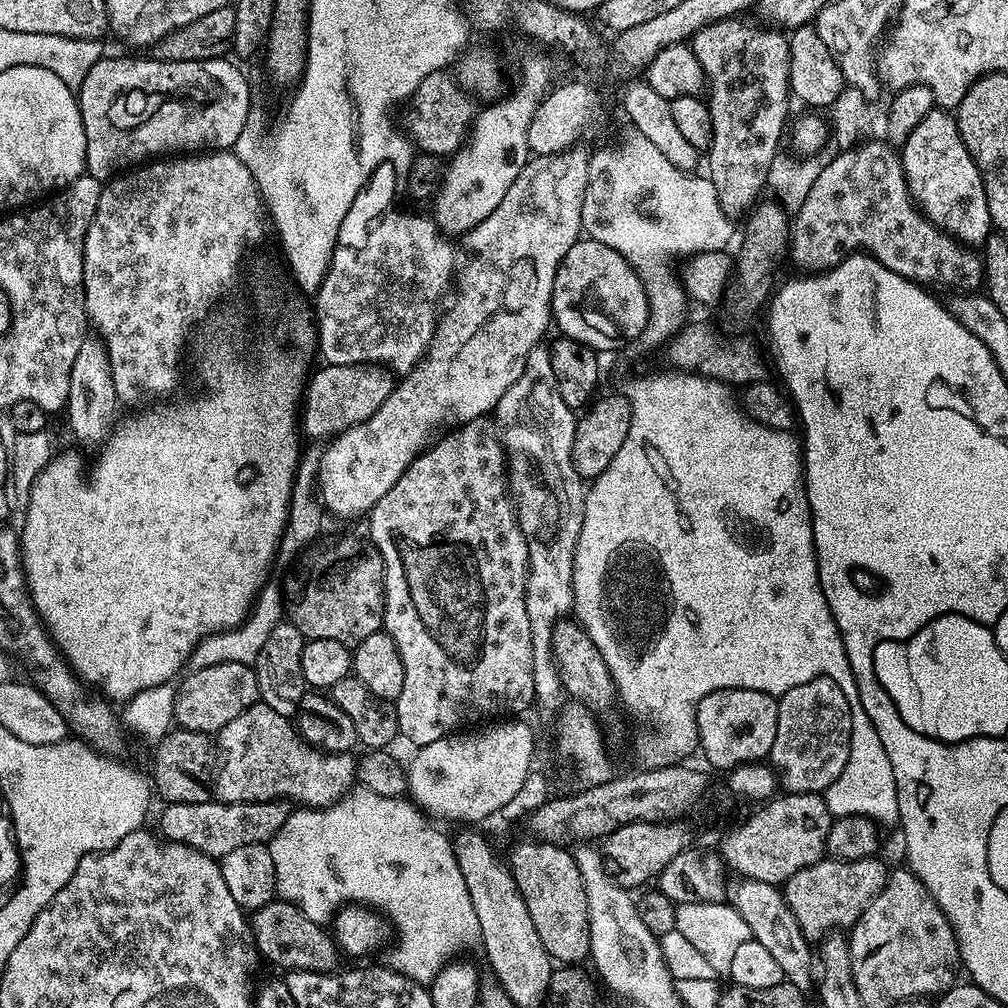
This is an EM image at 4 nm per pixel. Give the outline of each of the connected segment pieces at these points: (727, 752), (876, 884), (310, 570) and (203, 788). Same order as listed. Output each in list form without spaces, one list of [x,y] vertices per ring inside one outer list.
[[[727,688],[714,690],[698,702],[696,711],[696,738],[699,751],[716,768],[731,770],[740,764],[763,761],[774,746],[774,734],[778,730],[777,697],[750,690]]]
[[[867,856],[861,860],[837,860],[825,858],[806,870],[798,870],[789,880],[785,880],[782,891],[794,918],[809,942],[816,942],[825,934],[849,929],[874,902],[874,898],[884,889],[889,869],[884,868],[880,858]]]
[[[344,536],[329,548],[309,547],[300,553],[298,559],[287,569],[288,577],[282,580],[284,610],[287,623],[303,634],[305,641],[330,638],[355,646],[362,638],[381,631],[384,627],[384,563],[382,554],[374,547],[371,539],[360,536]]]
[[[182,727],[169,731],[167,736],[159,737],[157,744],[160,745],[157,746],[156,757],[152,760],[152,776],[150,772],[150,780],[155,791],[156,788],[160,791],[161,801],[170,804],[206,804],[213,799],[214,769],[218,764],[218,756],[214,751],[213,741],[211,744],[208,740],[211,740],[209,733],[195,732]]]

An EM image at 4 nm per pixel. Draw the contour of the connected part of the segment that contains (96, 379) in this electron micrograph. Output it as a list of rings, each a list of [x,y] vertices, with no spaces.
[[[85,338],[78,354],[74,357],[74,367],[70,370],[70,390],[68,391],[68,428],[84,444],[103,445],[117,423],[118,401],[112,385],[110,358],[103,340]]]

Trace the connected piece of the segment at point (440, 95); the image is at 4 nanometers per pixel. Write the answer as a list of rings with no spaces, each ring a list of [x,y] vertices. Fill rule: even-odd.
[[[451,71],[430,74],[412,95],[408,112],[407,135],[421,153],[451,157],[466,143],[478,115],[477,101],[461,86]]]

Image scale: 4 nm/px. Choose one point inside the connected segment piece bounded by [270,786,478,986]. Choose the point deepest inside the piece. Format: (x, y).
(366, 848)

